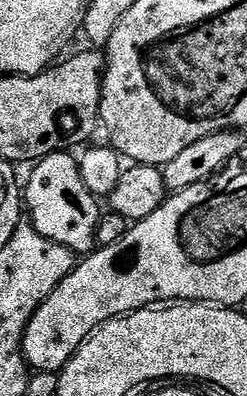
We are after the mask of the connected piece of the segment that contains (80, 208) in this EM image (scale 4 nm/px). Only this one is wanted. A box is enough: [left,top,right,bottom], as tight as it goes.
[22,151,102,254]

